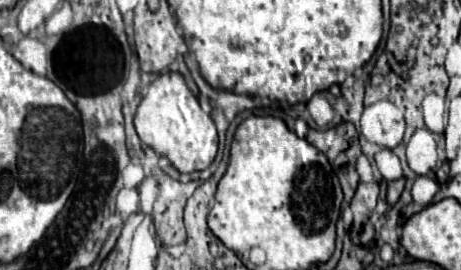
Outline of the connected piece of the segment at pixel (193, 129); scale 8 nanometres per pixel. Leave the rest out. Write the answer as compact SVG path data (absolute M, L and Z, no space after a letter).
M163 72L153 80L147 96L135 110L135 130L149 148L169 158L181 174L205 170L217 156L217 128L177 72Z

